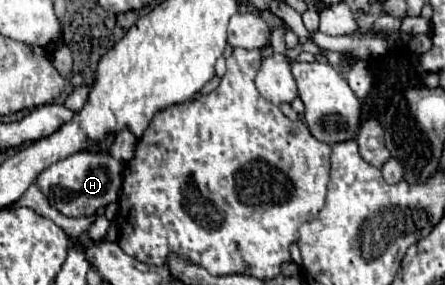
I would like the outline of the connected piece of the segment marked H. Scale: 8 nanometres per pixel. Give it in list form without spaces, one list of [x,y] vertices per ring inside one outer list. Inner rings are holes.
[[[89,150],[89,152],[77,152],[49,166],[37,176],[35,184],[47,196],[49,204],[55,206],[61,214],[71,218],[81,218],[81,216],[95,214],[99,208],[111,202],[117,202],[119,190],[123,184],[121,174],[123,174],[123,164],[117,162],[111,154]]]

